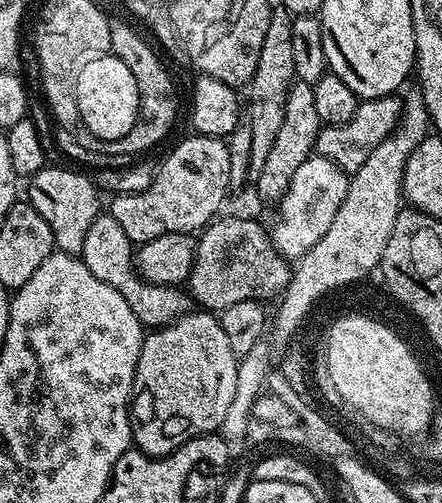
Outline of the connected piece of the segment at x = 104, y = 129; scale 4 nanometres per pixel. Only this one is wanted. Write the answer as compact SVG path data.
M111 55L90 59L90 63L78 71L77 99L80 125L88 128L87 132L100 141L122 139L130 127L134 127L140 114L140 96L138 83L134 83L134 71L130 71L122 59Z

